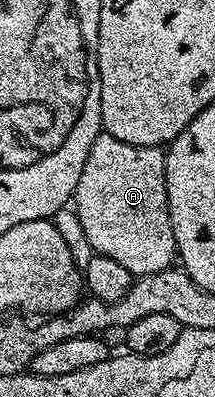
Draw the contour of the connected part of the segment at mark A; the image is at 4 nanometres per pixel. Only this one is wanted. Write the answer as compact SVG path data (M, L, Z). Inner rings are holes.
M106 133L98 135L89 149L89 157L85 157L85 169L81 169L81 181L77 181L73 196L74 207L79 227L92 247L90 250L97 255L113 257L113 261L129 269L132 277L161 273L176 262L173 225L167 204L167 156L163 147L129 145Z

